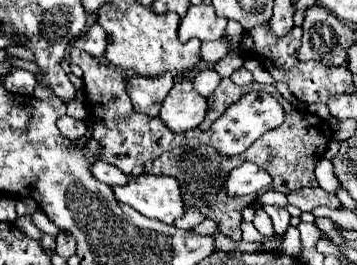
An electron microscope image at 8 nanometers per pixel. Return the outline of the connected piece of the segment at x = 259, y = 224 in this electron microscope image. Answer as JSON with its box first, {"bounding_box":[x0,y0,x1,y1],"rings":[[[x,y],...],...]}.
{"bounding_box":[253,208,273,236],"rings":[[[257,208],[255,210],[255,218],[253,218],[253,226],[263,234],[263,236],[273,236],[273,224],[271,224],[271,218],[265,214],[263,208]]]}

